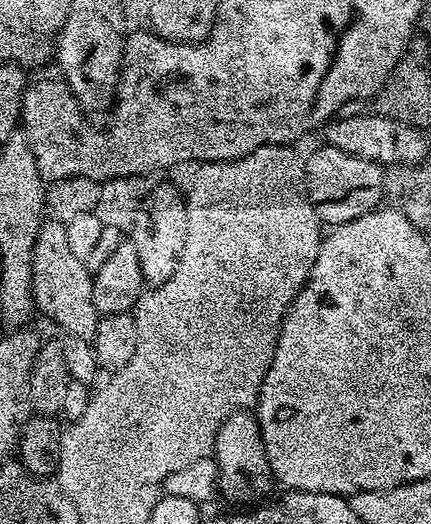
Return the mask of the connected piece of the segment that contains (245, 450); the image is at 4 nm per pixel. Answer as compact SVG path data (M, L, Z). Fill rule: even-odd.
M251 411L235 412L226 418L226 422L222 422L216 439L214 459L220 475L219 495L240 504L236 506L248 506L253 502L263 501L263 496L271 490L272 484L274 485L272 467L260 433L260 421Z

